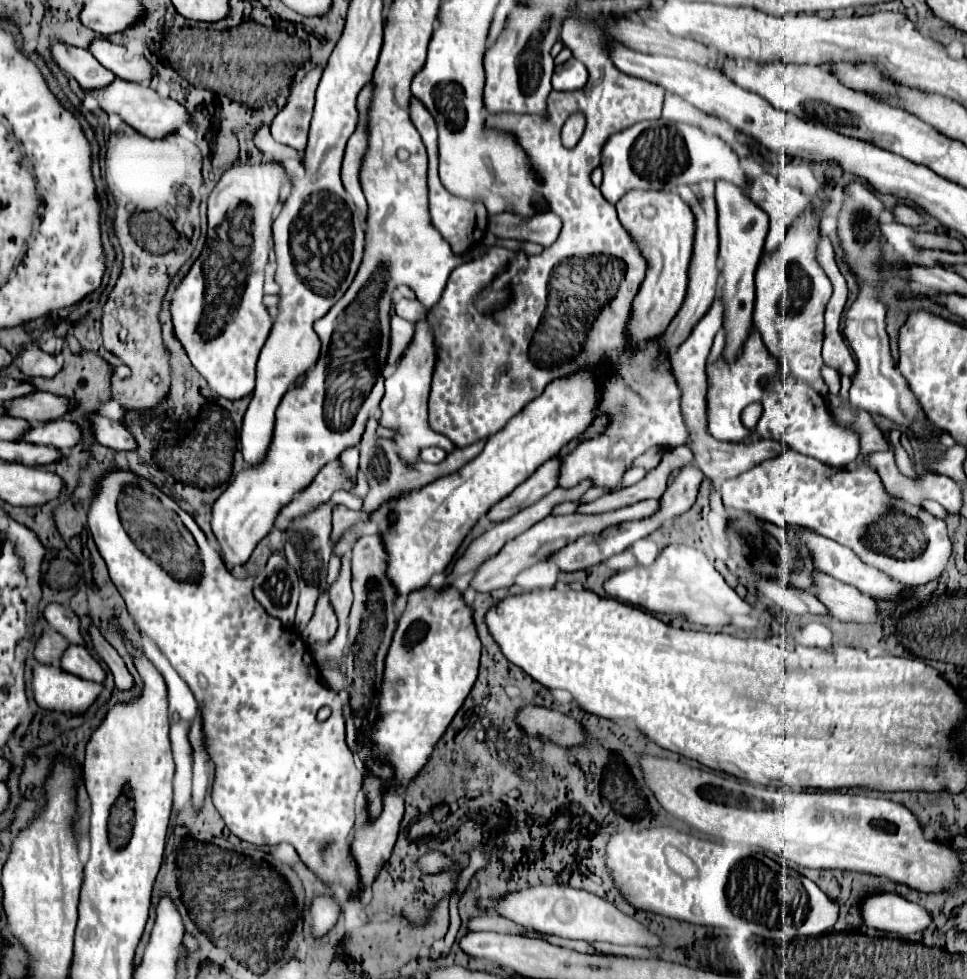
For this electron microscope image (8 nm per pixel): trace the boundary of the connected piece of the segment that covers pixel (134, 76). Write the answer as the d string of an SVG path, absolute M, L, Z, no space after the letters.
M108 39L92 41L92 55L114 75L132 83L150 83L156 75L144 55L132 55L124 45L114 45Z

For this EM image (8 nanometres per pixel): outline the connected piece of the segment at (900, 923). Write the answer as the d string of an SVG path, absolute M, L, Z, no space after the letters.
M872 893L862 901L862 919L864 925L896 931L902 937L908 937L916 931L926 929L932 923L932 917L926 909L916 903L910 903L896 893Z

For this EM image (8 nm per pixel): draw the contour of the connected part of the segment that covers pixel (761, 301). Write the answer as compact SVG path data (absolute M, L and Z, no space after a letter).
M818 207L814 209L812 215L800 217L796 225L788 231L780 249L760 259L760 265L756 269L756 303L754 303L752 323L760 339L764 339L764 347L768 349L768 353L772 353L786 367L786 373L796 379L808 381L812 389L816 389L822 397L826 397L828 387L820 375L820 369L824 365L820 355L820 345L824 341L824 309L832 295L832 285L816 261L816 223L822 221L822 217L824 211Z

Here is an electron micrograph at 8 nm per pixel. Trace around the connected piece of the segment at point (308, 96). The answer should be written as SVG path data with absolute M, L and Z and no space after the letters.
M312 67L302 81L296 81L290 89L286 107L276 115L270 127L272 137L276 141L294 147L296 151L304 151L306 147L308 127L314 109L314 91L318 87L320 77L322 77L322 69Z

